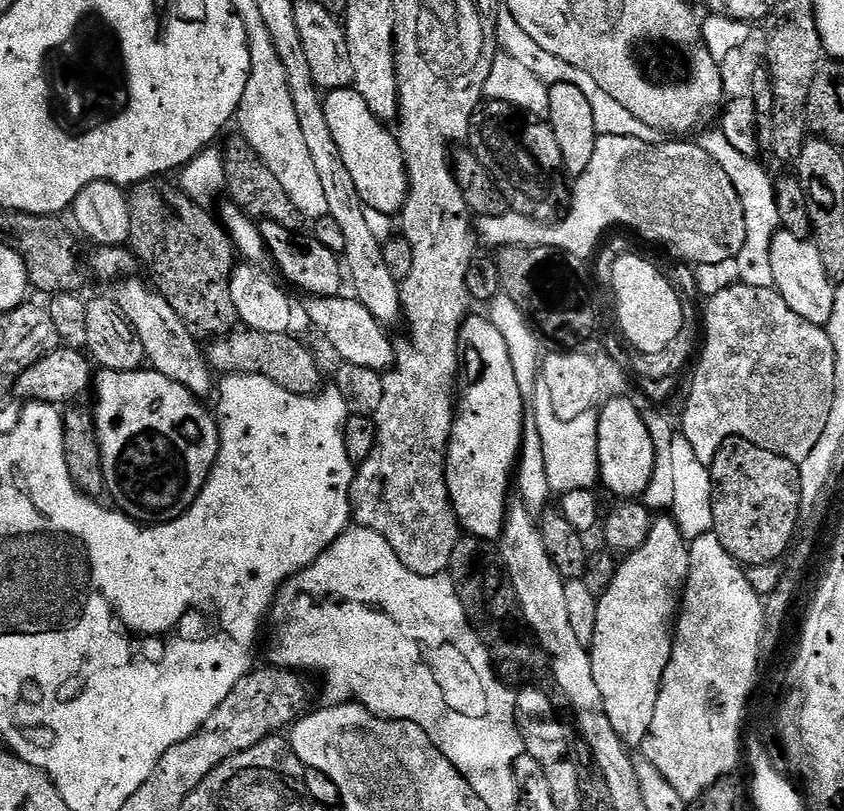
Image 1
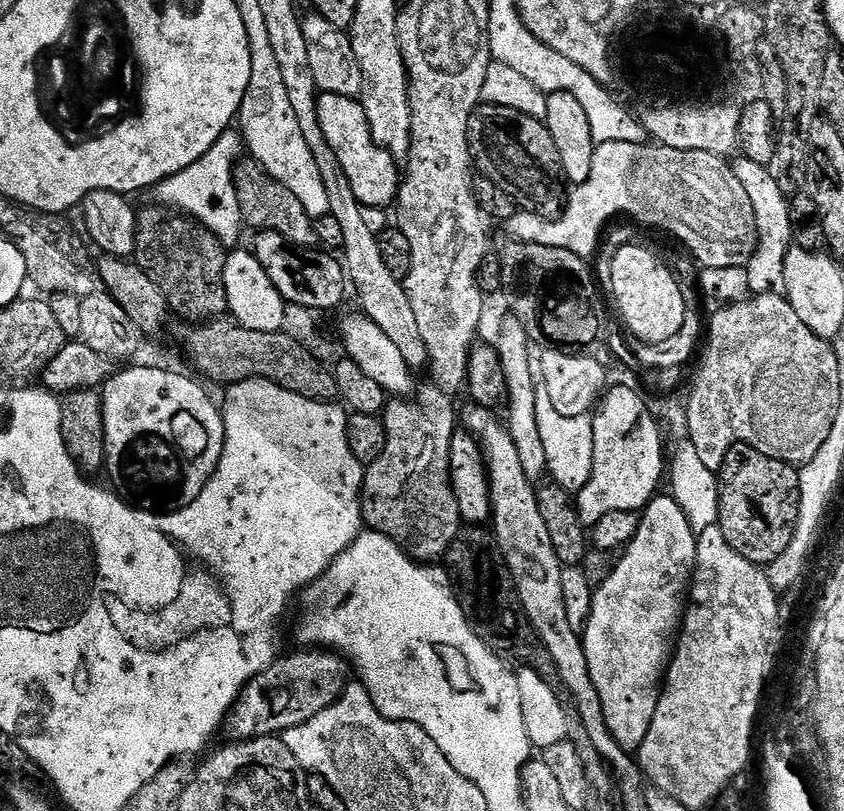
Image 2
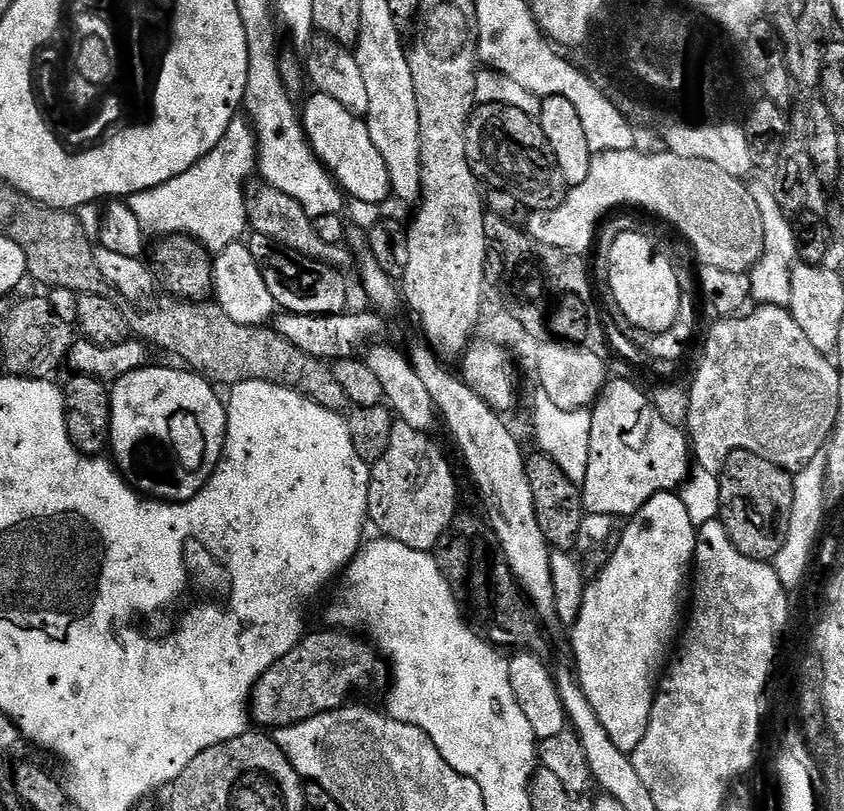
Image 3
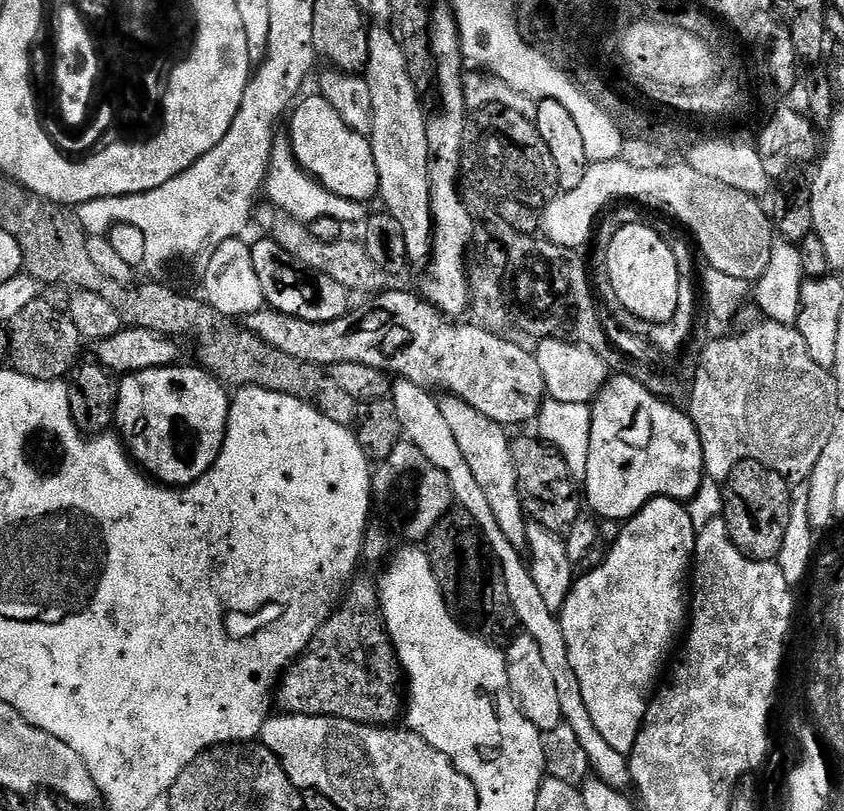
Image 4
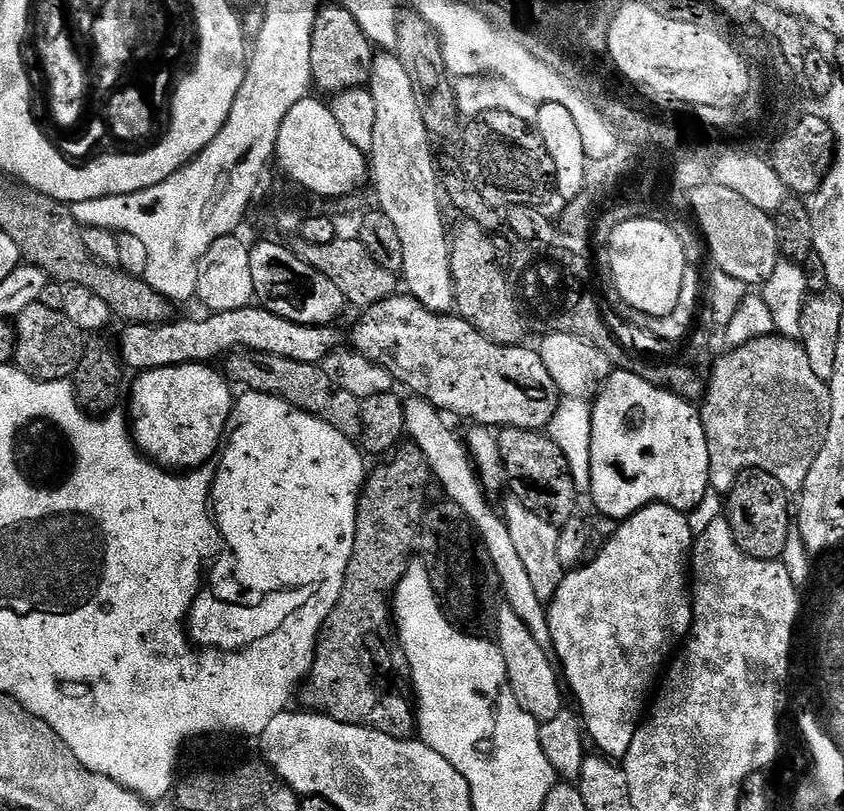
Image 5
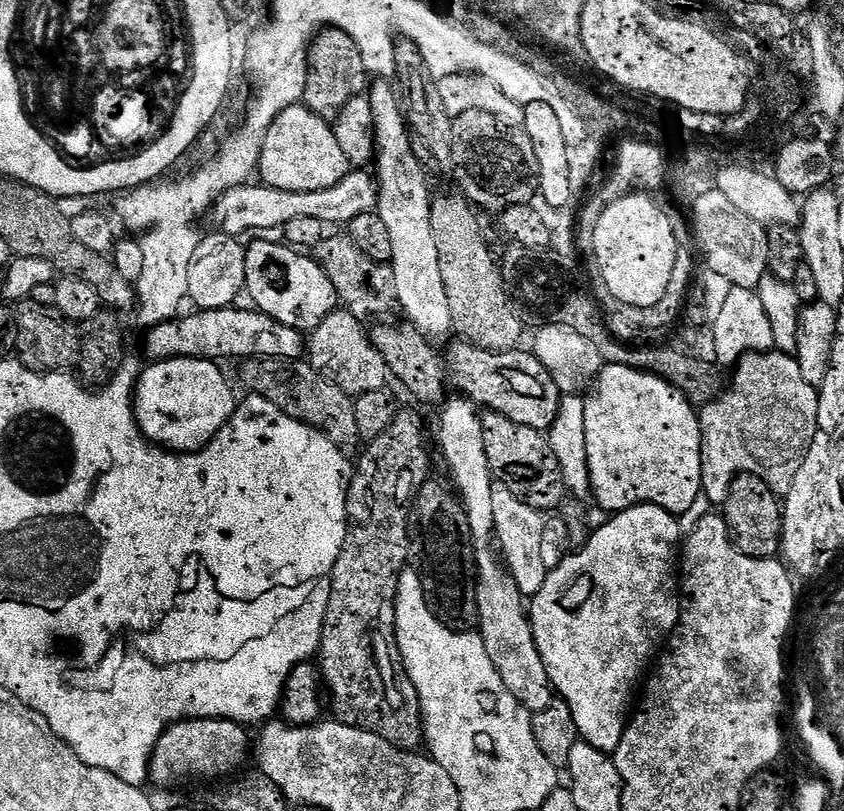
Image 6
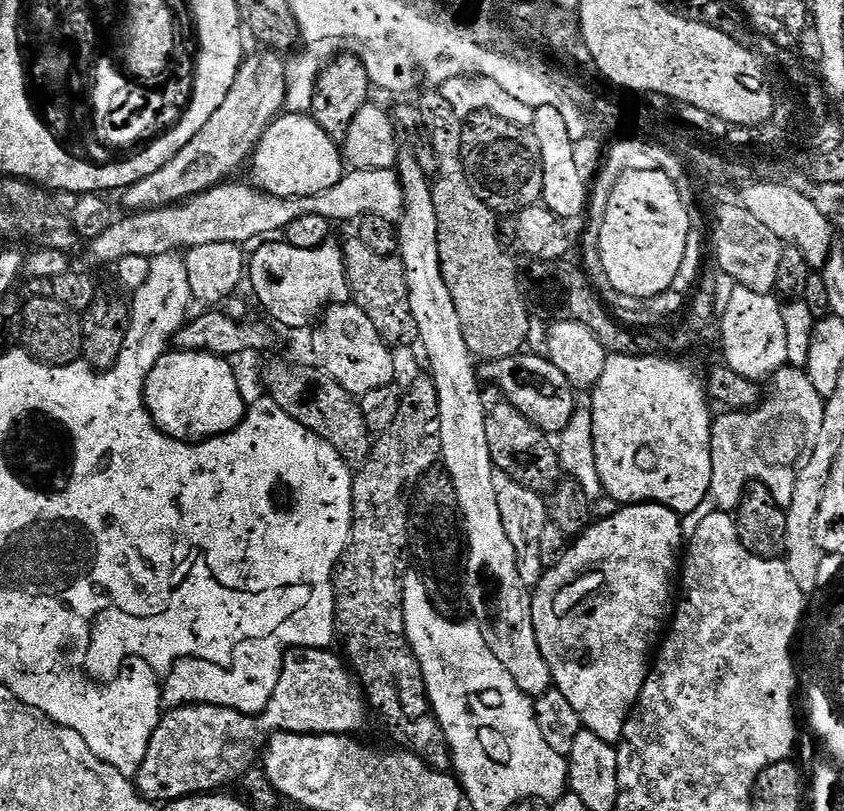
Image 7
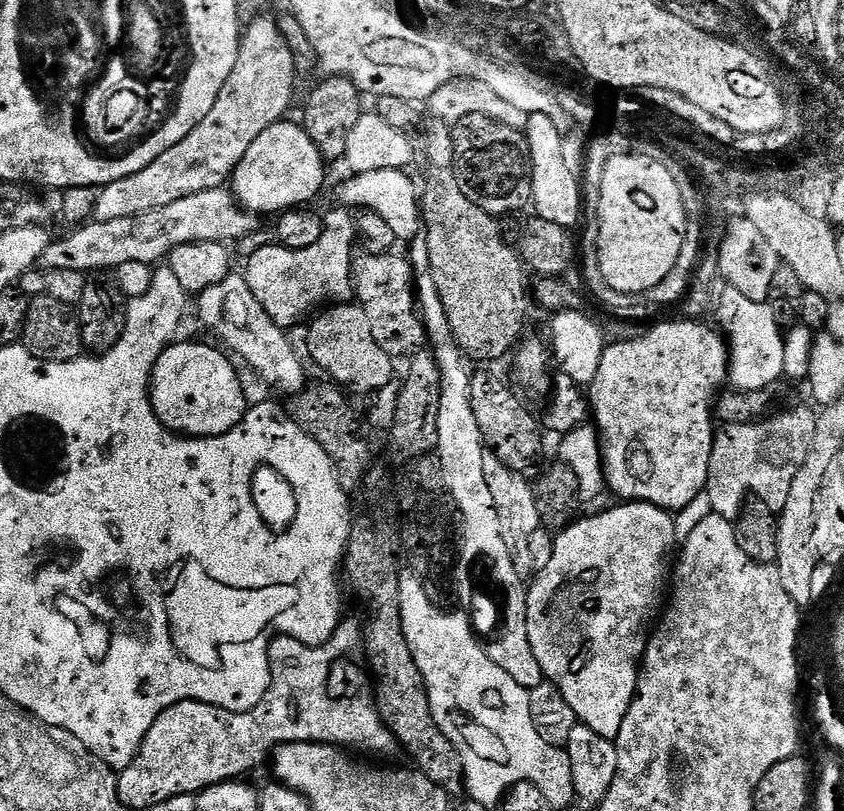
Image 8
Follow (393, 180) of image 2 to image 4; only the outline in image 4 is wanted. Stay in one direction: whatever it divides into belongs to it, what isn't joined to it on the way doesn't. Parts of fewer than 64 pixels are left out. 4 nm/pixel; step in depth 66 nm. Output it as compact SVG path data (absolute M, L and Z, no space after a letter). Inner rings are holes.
M306 96L299 101L300 105L297 103L291 109L292 121L289 122L286 133L297 162L328 192L338 194L347 200L375 201L380 187L378 166L374 166L371 139L350 130L350 126L346 126L342 118L338 118L334 106L330 106L330 102L326 102L324 96Z

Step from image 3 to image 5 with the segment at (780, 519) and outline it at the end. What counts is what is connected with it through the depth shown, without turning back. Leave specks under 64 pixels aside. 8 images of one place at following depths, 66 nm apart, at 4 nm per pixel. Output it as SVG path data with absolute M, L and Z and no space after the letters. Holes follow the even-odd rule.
M746 468L737 476L732 491L726 496L726 519L736 544L747 556L759 560L780 560L787 536L794 520L788 517L789 493L768 472L760 468Z

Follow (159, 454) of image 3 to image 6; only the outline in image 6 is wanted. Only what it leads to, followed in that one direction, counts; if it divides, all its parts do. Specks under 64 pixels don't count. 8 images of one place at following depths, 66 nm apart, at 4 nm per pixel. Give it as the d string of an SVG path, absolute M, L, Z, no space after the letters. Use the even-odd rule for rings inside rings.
M157 360L147 365L136 388L137 423L141 431L155 444L174 452L199 452L220 433L224 425L232 419L238 407L238 396L232 393L232 384L224 377L224 372L215 360Z

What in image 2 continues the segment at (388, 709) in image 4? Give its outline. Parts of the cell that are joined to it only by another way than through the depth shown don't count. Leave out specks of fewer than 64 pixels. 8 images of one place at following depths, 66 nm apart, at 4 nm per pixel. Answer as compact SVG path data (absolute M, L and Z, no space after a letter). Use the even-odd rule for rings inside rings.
M300 650L304 652L292 652L289 656L281 655L273 660L266 670L262 670L249 680L246 687L240 691L240 699L232 705L232 711L228 713L226 732L233 741L257 740L263 736L280 736L286 730L294 726L302 726L314 718L314 714L322 714L330 706L334 706L344 693L349 683L350 668L343 656L331 650Z

